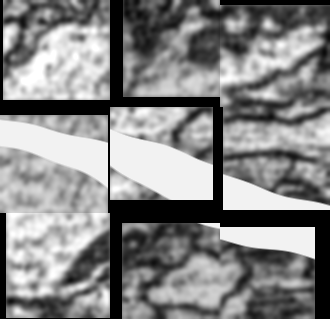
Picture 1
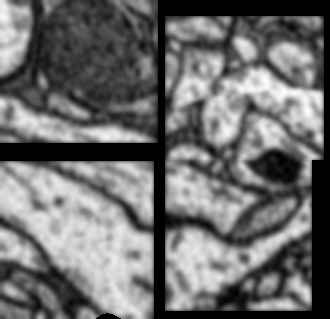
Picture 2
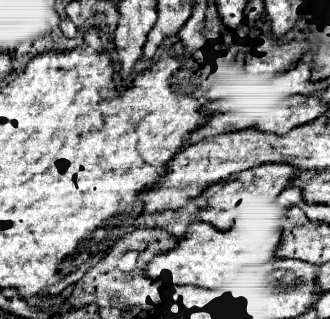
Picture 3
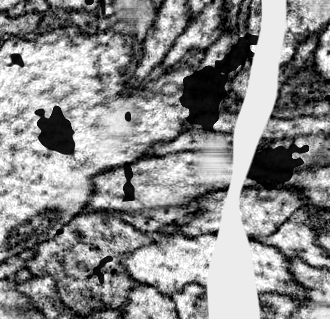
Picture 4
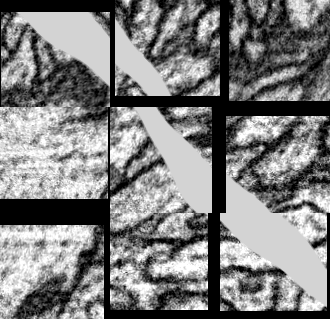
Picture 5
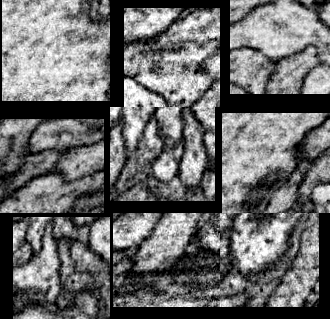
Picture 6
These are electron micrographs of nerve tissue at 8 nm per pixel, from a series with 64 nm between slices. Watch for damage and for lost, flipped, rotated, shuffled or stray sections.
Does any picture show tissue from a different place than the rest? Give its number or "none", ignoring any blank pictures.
2

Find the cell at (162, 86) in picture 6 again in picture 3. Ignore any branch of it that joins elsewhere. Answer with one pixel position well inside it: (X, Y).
(117, 286)

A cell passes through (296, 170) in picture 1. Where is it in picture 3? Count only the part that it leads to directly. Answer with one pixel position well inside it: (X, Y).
(327, 188)

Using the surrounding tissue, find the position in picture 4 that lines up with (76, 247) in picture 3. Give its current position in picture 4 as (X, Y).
(36, 215)

